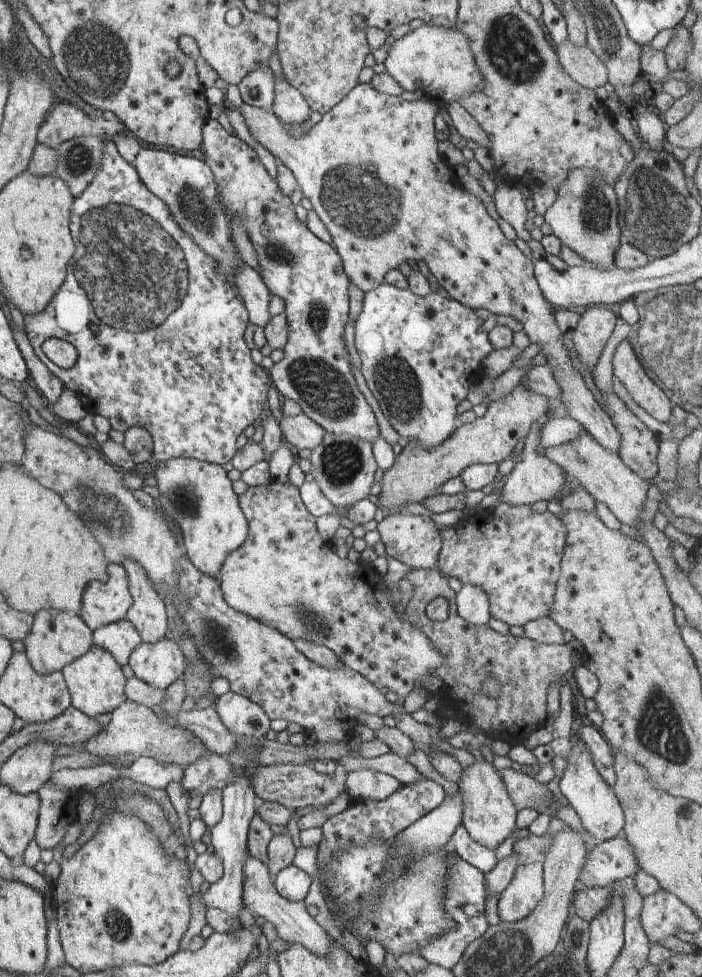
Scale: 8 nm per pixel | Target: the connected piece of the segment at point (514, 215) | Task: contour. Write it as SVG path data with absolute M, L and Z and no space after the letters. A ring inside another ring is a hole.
M497 183L492 200L497 214L511 225L517 237L527 242L530 237L525 229L527 209L520 189L521 186L516 184Z

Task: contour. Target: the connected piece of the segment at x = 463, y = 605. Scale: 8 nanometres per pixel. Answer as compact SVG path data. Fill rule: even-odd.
M463 585L456 593L456 613L469 625L487 625L490 606L486 594L473 585Z

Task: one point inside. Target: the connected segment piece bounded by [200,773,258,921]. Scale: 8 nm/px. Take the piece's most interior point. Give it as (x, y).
(227, 839)

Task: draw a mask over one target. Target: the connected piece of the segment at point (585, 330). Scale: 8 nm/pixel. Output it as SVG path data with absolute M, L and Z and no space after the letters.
M591 305L580 310L579 321L571 333L571 344L589 374L611 336L616 317L615 309L609 306Z

